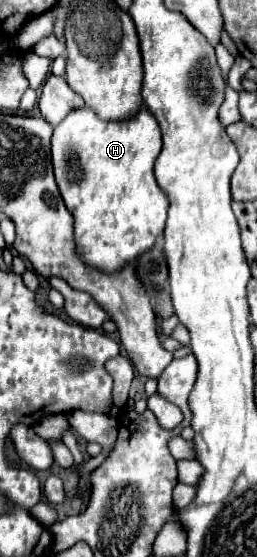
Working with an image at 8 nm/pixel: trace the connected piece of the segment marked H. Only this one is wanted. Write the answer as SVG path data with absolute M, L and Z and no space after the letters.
M89 107L71 111L65 121L61 121L51 139L51 155L55 179L65 201L65 207L71 211L75 223L75 243L77 255L97 267L99 271L121 271L129 261L135 261L145 251L151 251L157 243L157 237L163 235L167 221L167 197L157 187L153 175L153 163L161 151L161 131L155 117L143 107L141 113L129 121L101 121Z

